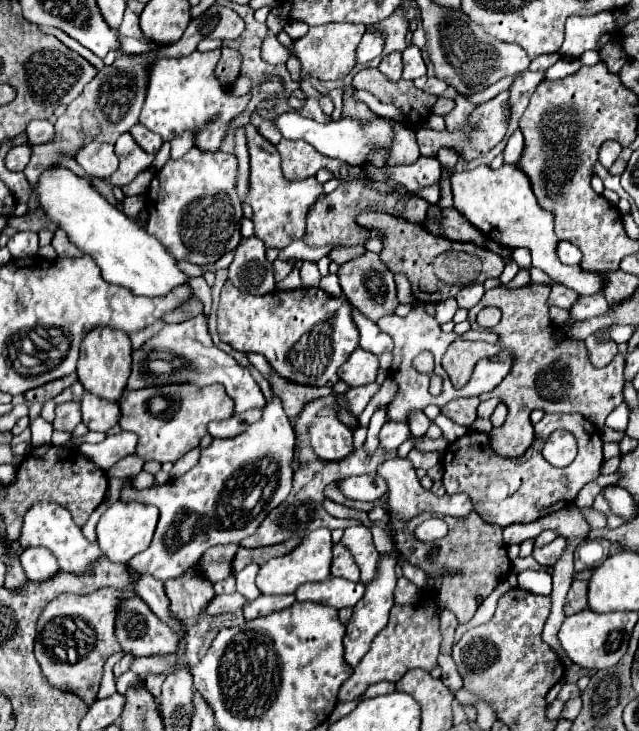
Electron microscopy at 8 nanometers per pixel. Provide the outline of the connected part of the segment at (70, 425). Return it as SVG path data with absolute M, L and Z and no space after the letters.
M66 402L66 404L58 404L58 406L56 406L54 430L72 432L80 422L82 422L80 402Z

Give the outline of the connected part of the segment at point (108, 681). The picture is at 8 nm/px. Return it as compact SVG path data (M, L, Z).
M124 652L112 654L112 656L106 660L106 664L104 664L103 668L103 677L97 693L98 699L104 699L116 693L116 683L114 679L113 667L114 664L120 660L120 656L124 656Z

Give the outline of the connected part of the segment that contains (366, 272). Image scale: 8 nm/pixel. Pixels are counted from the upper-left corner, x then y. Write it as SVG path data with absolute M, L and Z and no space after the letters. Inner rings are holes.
M364 252L362 256L342 264L340 270L338 270L338 278L340 278L340 286L342 286L342 292L344 292L346 300L354 308L358 308L366 318L370 318L372 322L378 322L382 316L394 314L394 310L398 306L394 274L380 262L378 254Z

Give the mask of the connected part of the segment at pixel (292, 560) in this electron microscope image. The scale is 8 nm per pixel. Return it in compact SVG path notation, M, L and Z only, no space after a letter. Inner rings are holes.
M318 528L310 532L298 548L294 548L290 554L274 558L266 562L258 576L256 586L262 594L294 594L298 586L306 582L322 582L330 576L330 560L332 560L332 536L328 528Z

